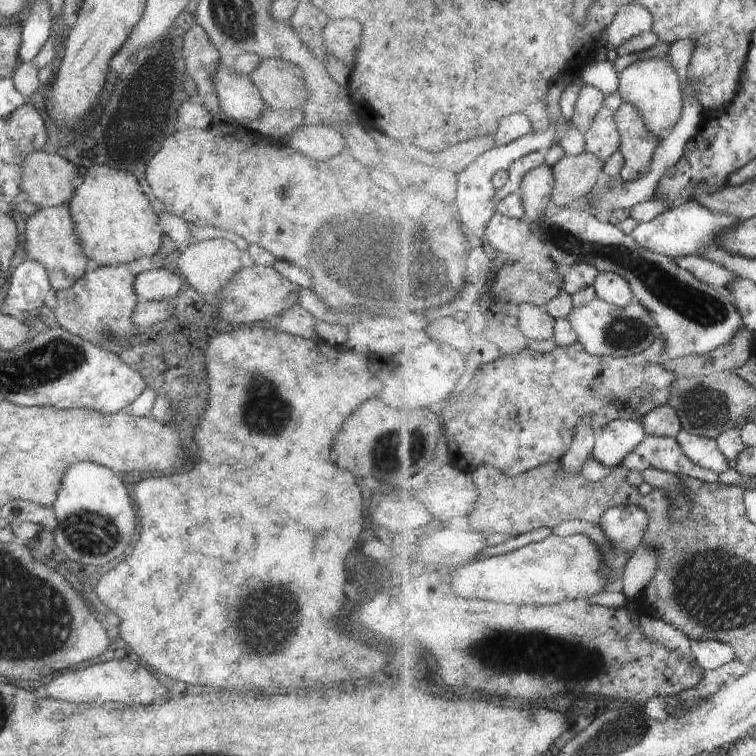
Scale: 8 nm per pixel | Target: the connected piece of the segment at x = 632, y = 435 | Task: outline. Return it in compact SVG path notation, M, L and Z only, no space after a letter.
M615 420L597 431L597 444L593 455L602 464L614 468L623 465L624 460L648 438L643 421Z

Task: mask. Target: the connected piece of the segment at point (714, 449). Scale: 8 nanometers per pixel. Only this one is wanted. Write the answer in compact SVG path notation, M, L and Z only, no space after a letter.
M684 429L677 439L682 444L684 452L694 461L696 464L703 466L707 469L712 469L718 474L726 472L730 466L728 465L728 457L718 444L716 438L708 438L708 436L696 436L689 430Z

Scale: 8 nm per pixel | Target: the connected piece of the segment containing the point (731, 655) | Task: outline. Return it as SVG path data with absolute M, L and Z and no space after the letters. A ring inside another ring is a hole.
M691 639L693 658L705 668L706 671L718 670L726 664L732 664L738 659L736 648L730 643L717 640Z

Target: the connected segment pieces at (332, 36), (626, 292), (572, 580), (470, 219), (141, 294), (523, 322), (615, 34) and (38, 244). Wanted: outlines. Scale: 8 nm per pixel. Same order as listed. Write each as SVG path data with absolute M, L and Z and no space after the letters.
M330 19L322 32L325 49L328 53L338 54L337 58L350 64L354 60L352 56L358 48L360 34L360 24L356 20Z
M601 272L594 286L598 296L614 305L628 307L635 298L630 282L616 272Z
M552 534L540 544L530 544L526 548L516 549L508 554L479 557L452 574L452 588L464 598L498 602L512 600L512 604L516 602L518 604L542 604L542 606L562 604L566 600L589 600L596 594L602 594L609 583L611 584L612 581L608 578L606 570L604 572L602 568L602 552L596 548L596 544L588 536L562 538L556 534Z
M566 71L557 78L555 84L552 84L549 92L546 96L546 103L549 111L550 125L548 130L539 132L535 131L533 134L528 134L520 138L517 142L512 142L505 146L498 146L486 154L482 154L468 170L462 172L460 176L460 196L458 196L458 202L460 202L460 210L462 210L462 220L464 224L470 230L470 234L479 236L480 239L487 239L487 229L494 219L494 216L498 212L498 202L496 198L496 186L493 179L498 172L508 171L516 164L517 160L529 156L531 153L541 151L544 155L548 154L548 151L557 142L557 135L559 134L559 123L561 122L561 104L562 96L566 92L566 88L569 88L571 84L577 79L572 71Z
M165 265L158 270L135 276L134 291L139 299L163 301L174 298L180 292L183 282L182 278L169 272Z
M523 303L518 318L519 328L532 340L550 340L554 338L556 320L548 314L545 307Z
M632 2L624 6L614 22L610 24L608 30L608 44L604 48L618 48L624 45L633 37L638 37L647 31L652 31L655 26L655 19L647 7L639 3Z
M68 204L42 207L28 217L24 250L26 259L36 260L45 265L51 290L56 292L71 288L87 271L97 268L97 263L87 257L81 246Z

